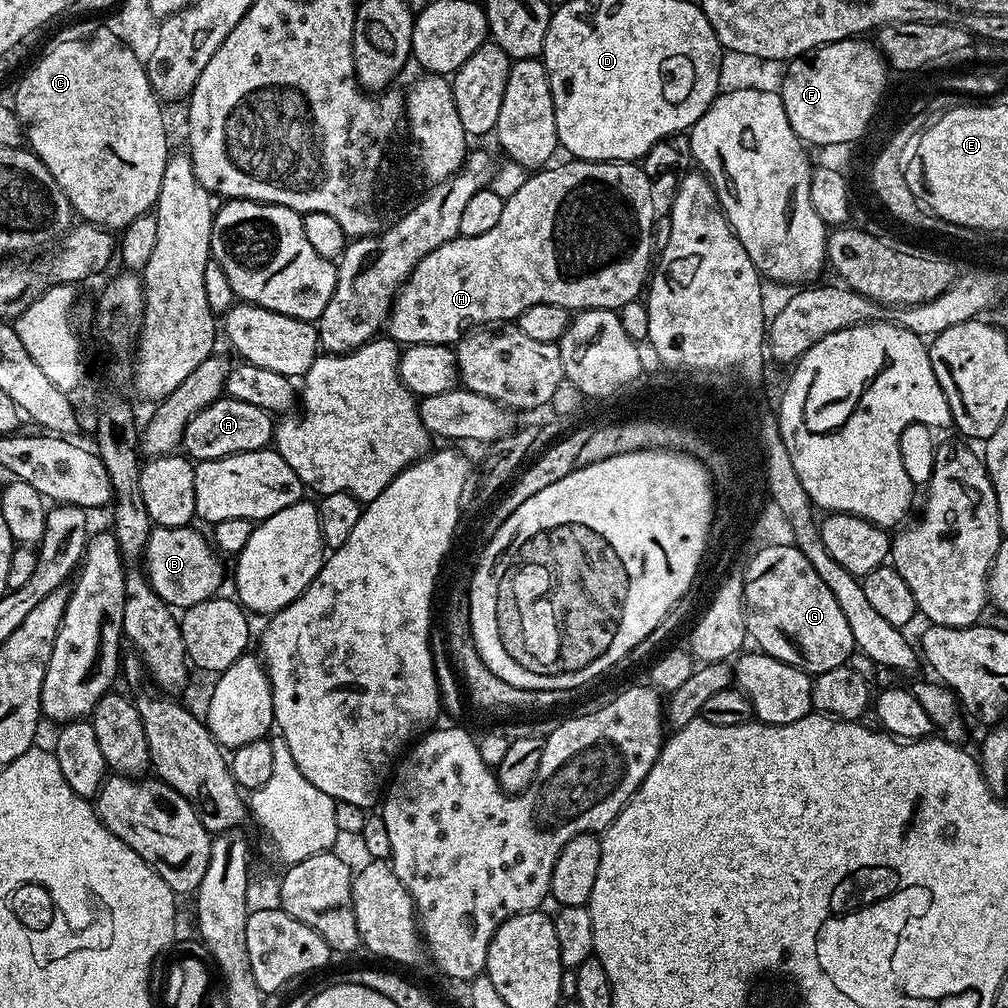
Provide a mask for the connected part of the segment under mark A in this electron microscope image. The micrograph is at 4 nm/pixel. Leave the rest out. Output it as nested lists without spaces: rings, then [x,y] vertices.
[[[219,398],[194,414],[184,428],[182,448],[193,461],[217,460],[239,452],[267,448],[274,440],[274,420],[250,402]]]

